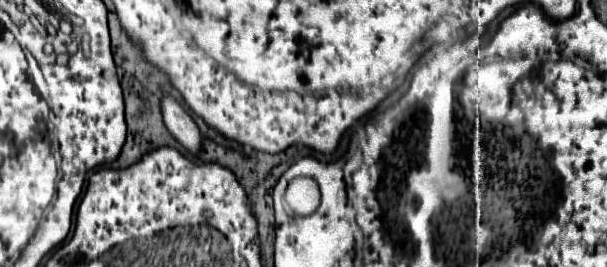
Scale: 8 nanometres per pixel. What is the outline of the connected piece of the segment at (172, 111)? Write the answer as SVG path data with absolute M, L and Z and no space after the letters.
M164 95L162 113L164 113L164 123L166 123L168 131L172 133L172 137L184 149L188 149L192 155L198 155L202 149L202 135L200 135L196 123L192 121L192 117L180 107L180 103L174 101L172 97Z

